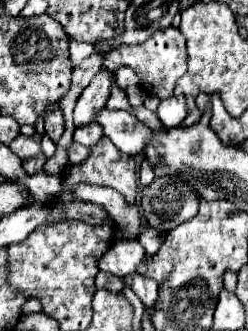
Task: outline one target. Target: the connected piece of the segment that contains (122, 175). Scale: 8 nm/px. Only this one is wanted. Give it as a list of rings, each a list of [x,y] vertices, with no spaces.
[[[103,137],[95,147],[91,147],[91,155],[87,161],[79,165],[67,165],[63,171],[65,185],[77,183],[93,183],[117,189],[125,195],[127,203],[135,203],[137,195],[137,165],[131,155],[123,155],[111,139]]]

